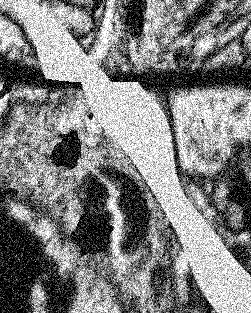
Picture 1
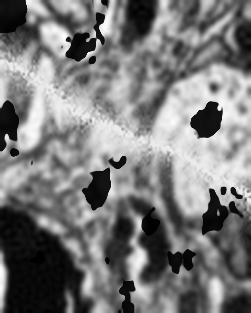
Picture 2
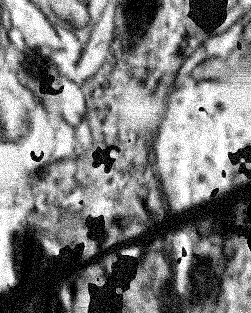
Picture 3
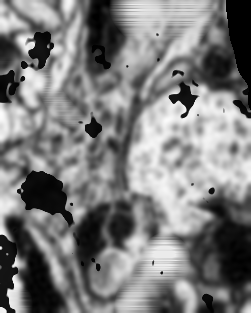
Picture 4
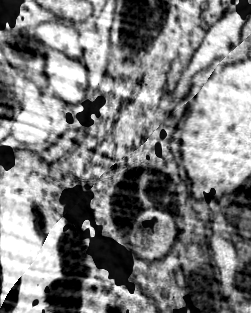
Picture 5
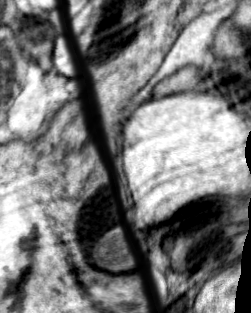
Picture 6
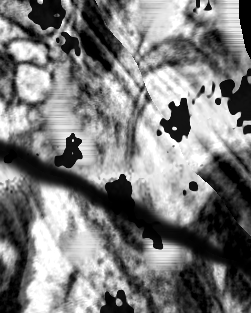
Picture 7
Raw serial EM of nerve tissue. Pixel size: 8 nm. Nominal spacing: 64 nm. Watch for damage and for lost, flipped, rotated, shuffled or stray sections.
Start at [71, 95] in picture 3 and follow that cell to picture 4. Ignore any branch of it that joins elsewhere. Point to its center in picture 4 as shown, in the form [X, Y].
[33, 83]

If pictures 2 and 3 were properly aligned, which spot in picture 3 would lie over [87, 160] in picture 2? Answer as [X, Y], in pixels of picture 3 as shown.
[89, 185]

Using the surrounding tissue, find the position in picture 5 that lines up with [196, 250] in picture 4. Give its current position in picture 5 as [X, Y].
[232, 205]

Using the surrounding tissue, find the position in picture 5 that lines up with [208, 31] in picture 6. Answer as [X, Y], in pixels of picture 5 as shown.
[232, 29]

